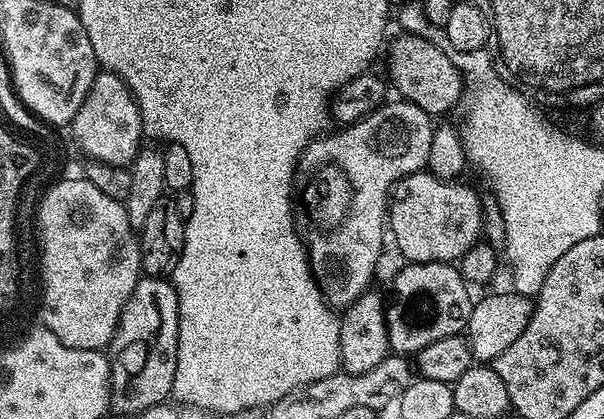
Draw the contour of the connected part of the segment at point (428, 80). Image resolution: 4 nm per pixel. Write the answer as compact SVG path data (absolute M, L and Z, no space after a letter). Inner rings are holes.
M402 33L392 41L387 51L387 75L390 86L394 90L396 87L406 102L425 109L425 113L432 117L453 110L459 98L465 95L463 72L451 64L449 57L429 40L408 33Z

